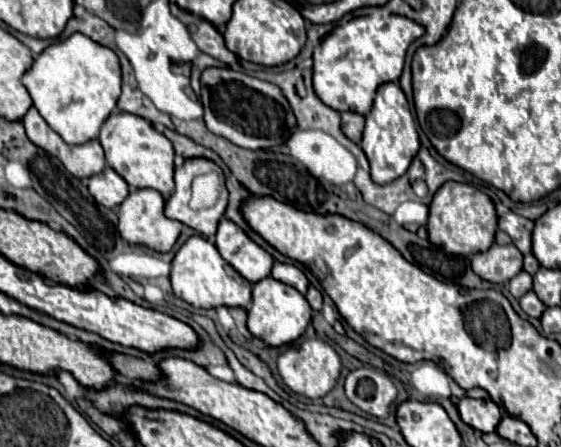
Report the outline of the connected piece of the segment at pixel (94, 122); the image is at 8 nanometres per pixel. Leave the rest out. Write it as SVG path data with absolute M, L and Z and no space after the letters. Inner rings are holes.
M75 31L67 39L61 39L49 47L45 47L33 65L23 75L23 85L33 97L33 105L39 115L49 123L49 127L63 137L65 143L81 145L85 141L99 137L99 127L107 119L107 115L117 107L117 99L121 95L121 67L113 49L93 41L91 37Z

